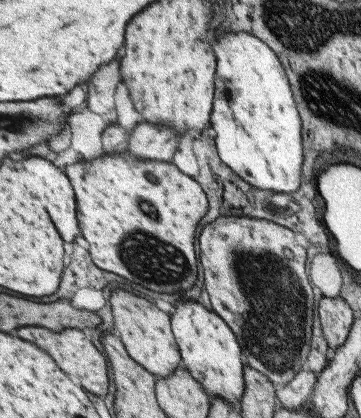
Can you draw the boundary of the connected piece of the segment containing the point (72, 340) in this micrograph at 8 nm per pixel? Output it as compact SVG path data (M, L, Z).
M23 327L17 331L19 337L23 337L25 341L33 341L37 345L43 345L43 349L47 349L51 353L51 357L55 357L55 361L59 361L59 365L63 365L63 369L67 369L67 373L73 373L73 379L81 381L81 385L101 398L109 395L109 363L103 357L103 353L93 345L91 339L87 339L87 335L83 331L75 328L67 328L61 333L55 333L51 329L43 329L43 327Z

